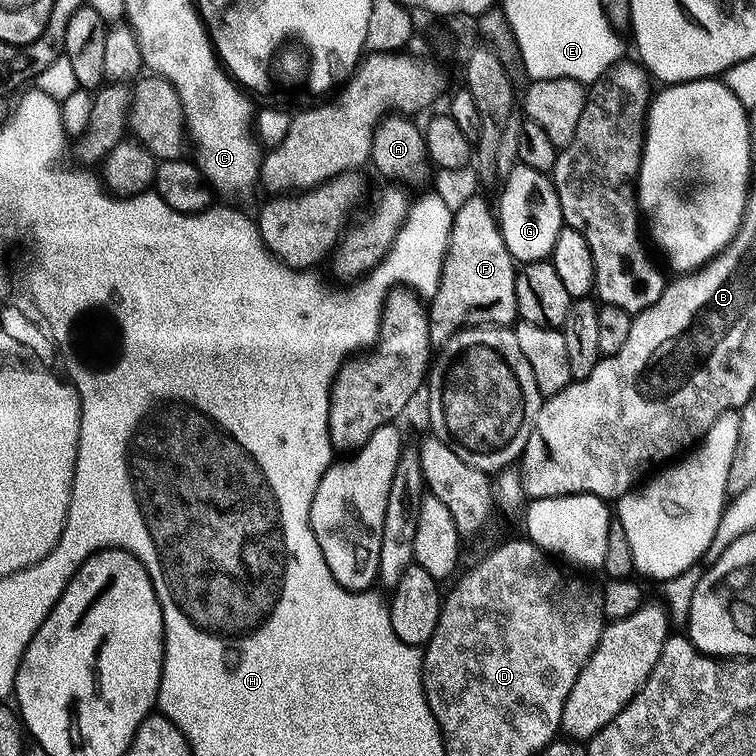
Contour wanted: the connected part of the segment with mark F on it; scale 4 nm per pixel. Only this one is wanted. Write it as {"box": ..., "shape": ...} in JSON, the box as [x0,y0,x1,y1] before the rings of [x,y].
{"box":[427,194,518,346],"shape":[[[477,194],[467,199],[463,203],[462,208],[452,213],[452,229],[450,230],[450,238],[448,239],[448,249],[444,255],[444,265],[442,266],[442,274],[438,282],[438,290],[431,296],[430,303],[427,305],[428,310],[428,329],[430,330],[430,342],[433,346],[444,346],[451,341],[452,336],[459,332],[462,328],[475,328],[477,324],[498,324],[501,326],[512,326],[517,323],[518,313],[516,308],[515,284],[518,271],[517,261],[513,260],[510,250],[506,250],[506,242],[500,233],[500,222],[497,213],[482,198],[483,195]]]}

